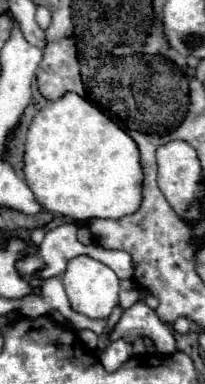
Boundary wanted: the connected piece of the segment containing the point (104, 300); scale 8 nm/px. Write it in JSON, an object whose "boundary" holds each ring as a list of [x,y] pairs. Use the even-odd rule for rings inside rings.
{"boundary":[[[76,256],[76,258],[68,260],[66,272],[62,274],[62,282],[64,282],[72,308],[92,320],[108,318],[112,308],[118,304],[118,286],[120,286],[118,276],[114,274],[112,268],[108,268],[106,264],[102,264],[90,256]]]}

